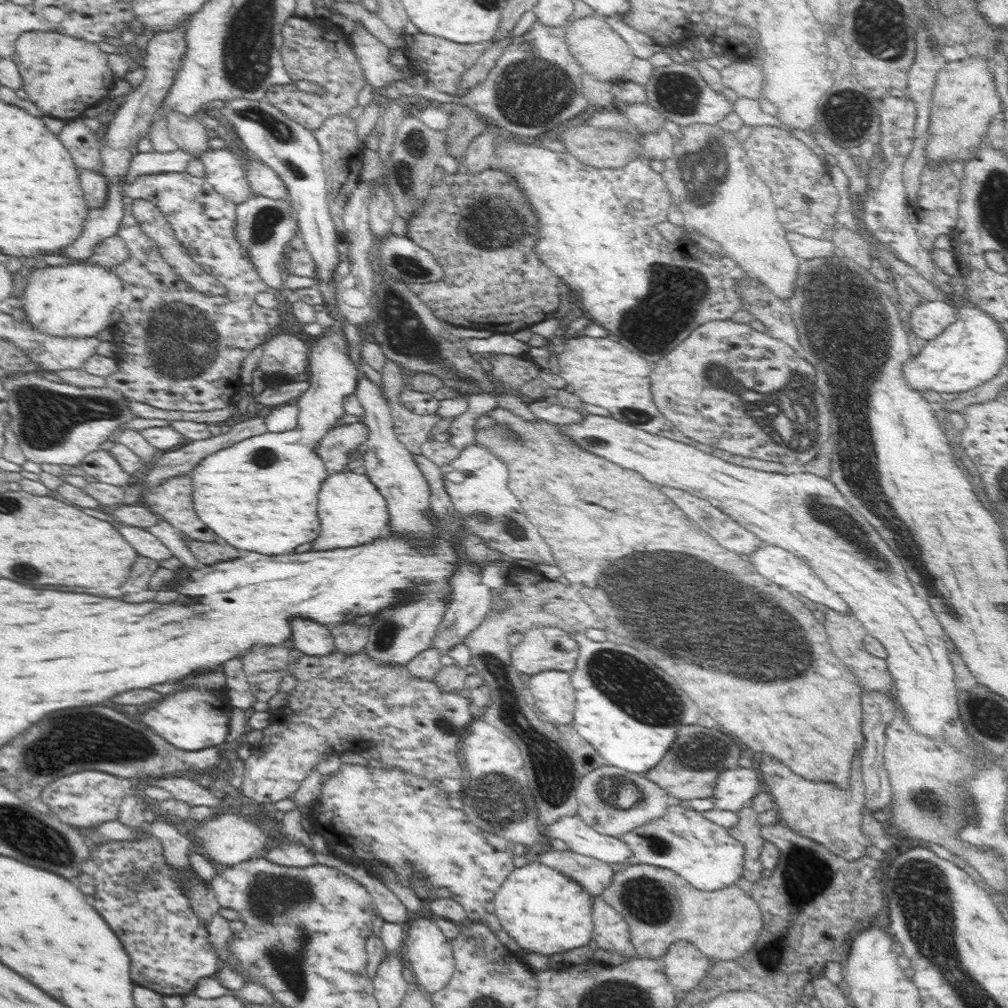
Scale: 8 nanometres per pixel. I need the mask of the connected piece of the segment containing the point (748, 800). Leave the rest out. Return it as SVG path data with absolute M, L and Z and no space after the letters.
M750 768L724 770L716 777L712 802L720 810L737 812L751 805L753 798L760 793L758 774Z

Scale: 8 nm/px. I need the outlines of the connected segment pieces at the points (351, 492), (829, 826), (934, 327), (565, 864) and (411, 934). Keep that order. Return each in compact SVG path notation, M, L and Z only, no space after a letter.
M344 470L340 471L340 474L332 474L322 484L318 496L318 516L320 516L320 536L316 538L318 550L360 546L390 534L388 532L390 517L386 499L363 473Z
M766 758L760 764L760 774L764 778L766 790L774 799L779 822L787 825L799 836L822 844L826 849L834 852L835 856L847 862L860 861L866 857L866 850L872 845L872 841L864 837L860 830L864 792L866 792L860 758L852 760L850 786L846 790L826 788L826 786L822 790L822 786L814 786L814 782L804 780L802 776L796 776L788 766L776 762L776 758Z
M921 300L917 307L908 307L909 322L914 334L929 341L937 337L957 319L957 308L949 300Z
M544 852L538 856L538 863L562 872L574 882L588 890L592 896L601 893L610 886L615 872L606 862L576 852Z
M419 917L410 920L405 925L405 938L403 947L406 958L412 966L414 983L428 994L442 990L455 974L455 956L451 947L451 940L439 929L439 926L431 919Z

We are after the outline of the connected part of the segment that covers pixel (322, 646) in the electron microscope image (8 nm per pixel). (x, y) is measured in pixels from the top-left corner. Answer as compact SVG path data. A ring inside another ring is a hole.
M292 618L290 620L292 626L292 640L294 646L308 654L308 656L323 657L334 650L336 646L332 642L332 634L326 626L310 620L310 618Z

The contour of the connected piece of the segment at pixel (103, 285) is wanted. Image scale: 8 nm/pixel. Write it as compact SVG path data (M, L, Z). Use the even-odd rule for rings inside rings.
M76 262L66 266L47 266L34 270L28 276L28 286L21 298L21 310L24 319L33 329L40 333L57 336L58 338L90 338L102 330L111 327L112 312L118 304L118 294L122 290L121 278L118 278L110 268L104 268L99 264L86 264Z

